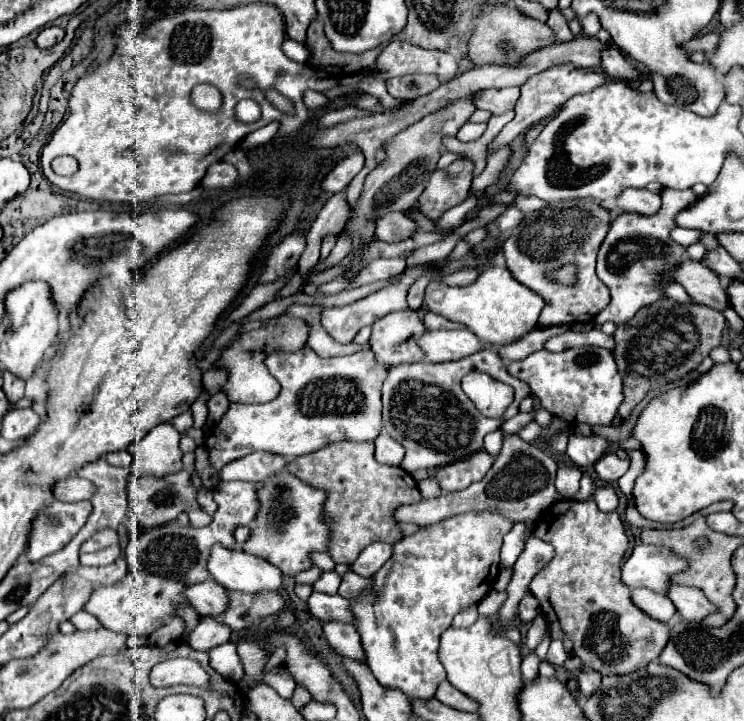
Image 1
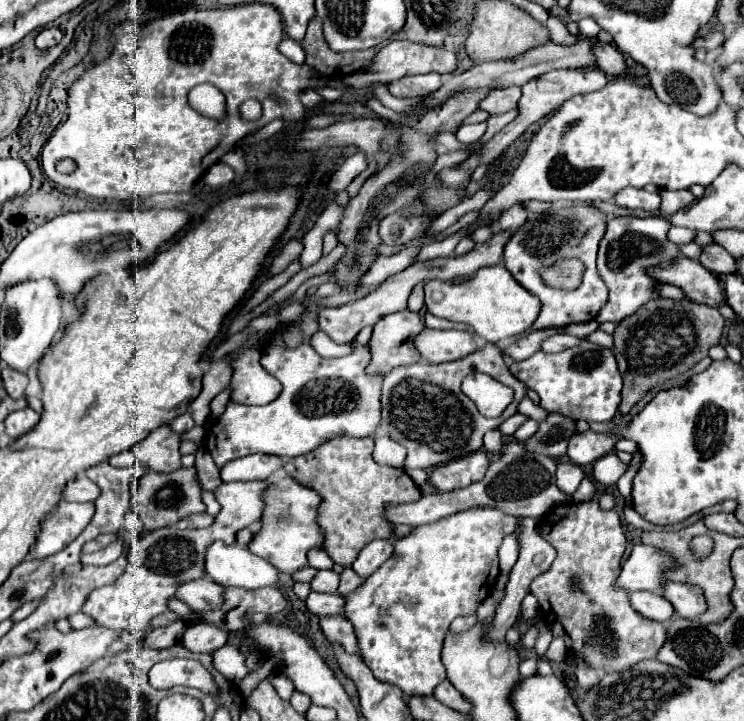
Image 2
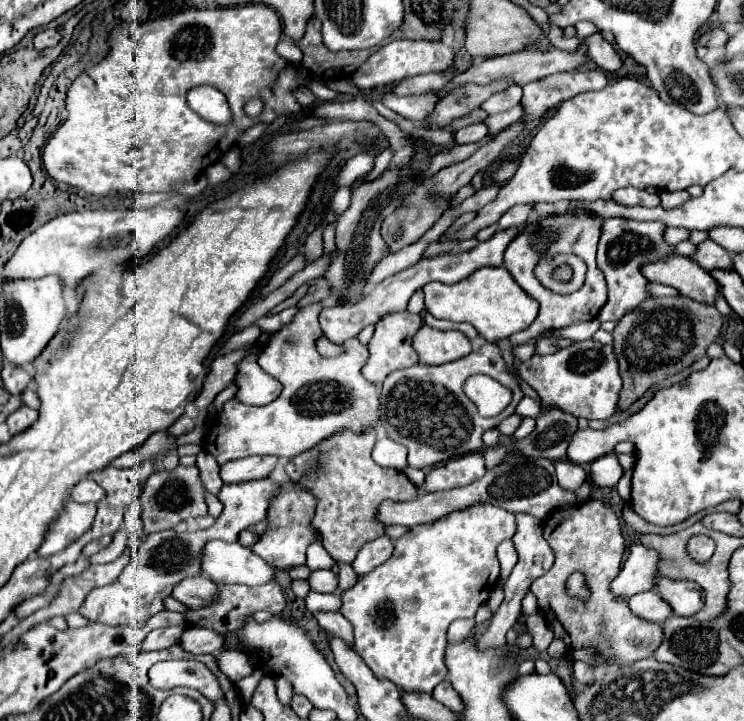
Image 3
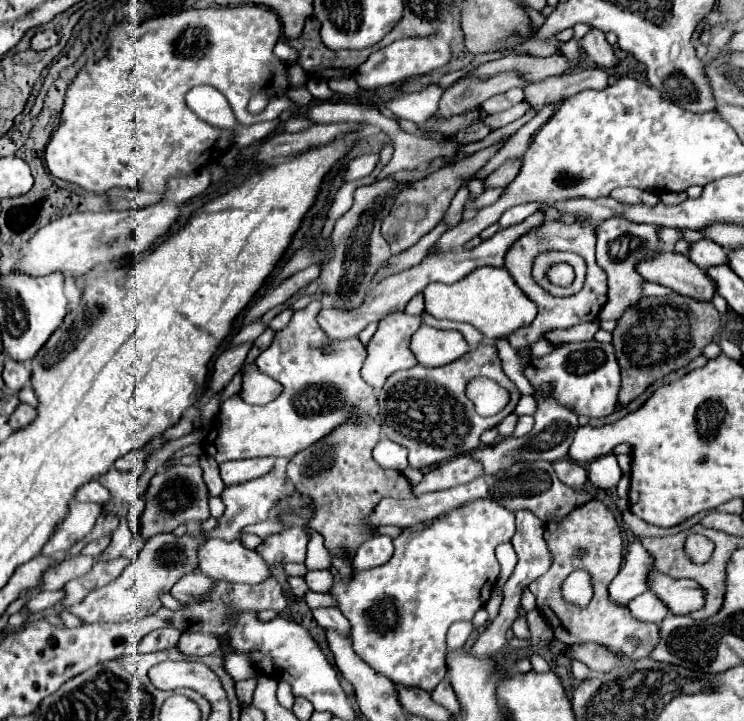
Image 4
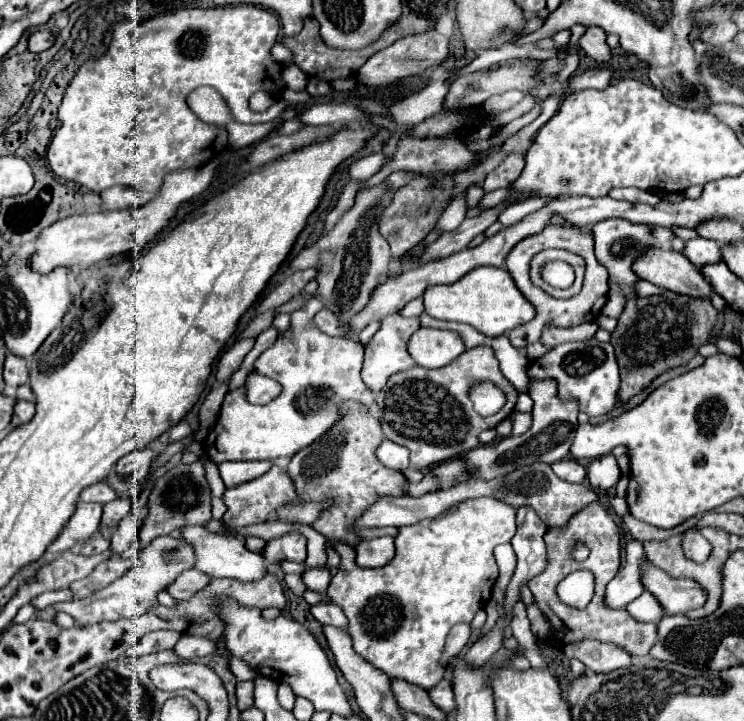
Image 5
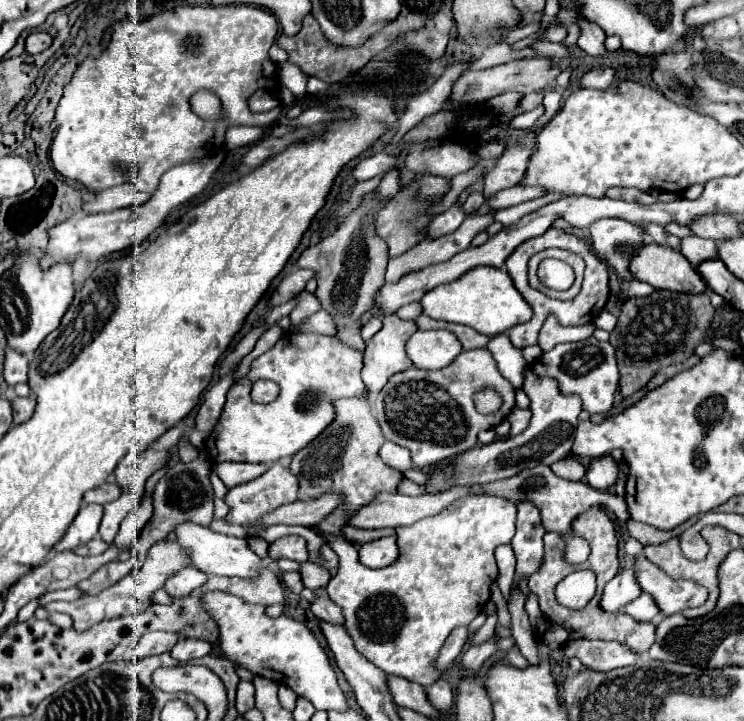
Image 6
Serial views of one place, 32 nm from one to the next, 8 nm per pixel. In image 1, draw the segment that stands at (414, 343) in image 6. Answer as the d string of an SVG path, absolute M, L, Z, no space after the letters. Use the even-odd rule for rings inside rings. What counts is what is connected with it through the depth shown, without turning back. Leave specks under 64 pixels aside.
M468 328L462 330L428 330L420 338L420 348L424 348L428 362L450 362L480 352L484 346L478 336Z

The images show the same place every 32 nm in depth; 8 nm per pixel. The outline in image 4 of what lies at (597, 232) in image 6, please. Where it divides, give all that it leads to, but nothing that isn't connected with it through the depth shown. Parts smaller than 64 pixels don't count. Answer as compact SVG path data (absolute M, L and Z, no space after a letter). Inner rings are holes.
M608 218L598 226L596 260L598 260L598 266L604 268L608 276L608 302L598 316L600 320L620 320L626 308L636 306L644 298L642 294L644 278L636 272L636 264L662 252L662 248L658 246L660 228L662 226L658 224L638 224L626 218Z

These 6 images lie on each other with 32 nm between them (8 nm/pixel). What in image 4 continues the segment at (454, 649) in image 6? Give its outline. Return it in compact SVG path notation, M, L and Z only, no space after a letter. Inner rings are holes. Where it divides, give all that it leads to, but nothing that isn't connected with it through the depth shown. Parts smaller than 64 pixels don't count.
M460 620L460 622L454 622L448 630L448 650L454 650L454 648L460 648L466 644L468 636L472 634L472 622L466 622L466 620Z

